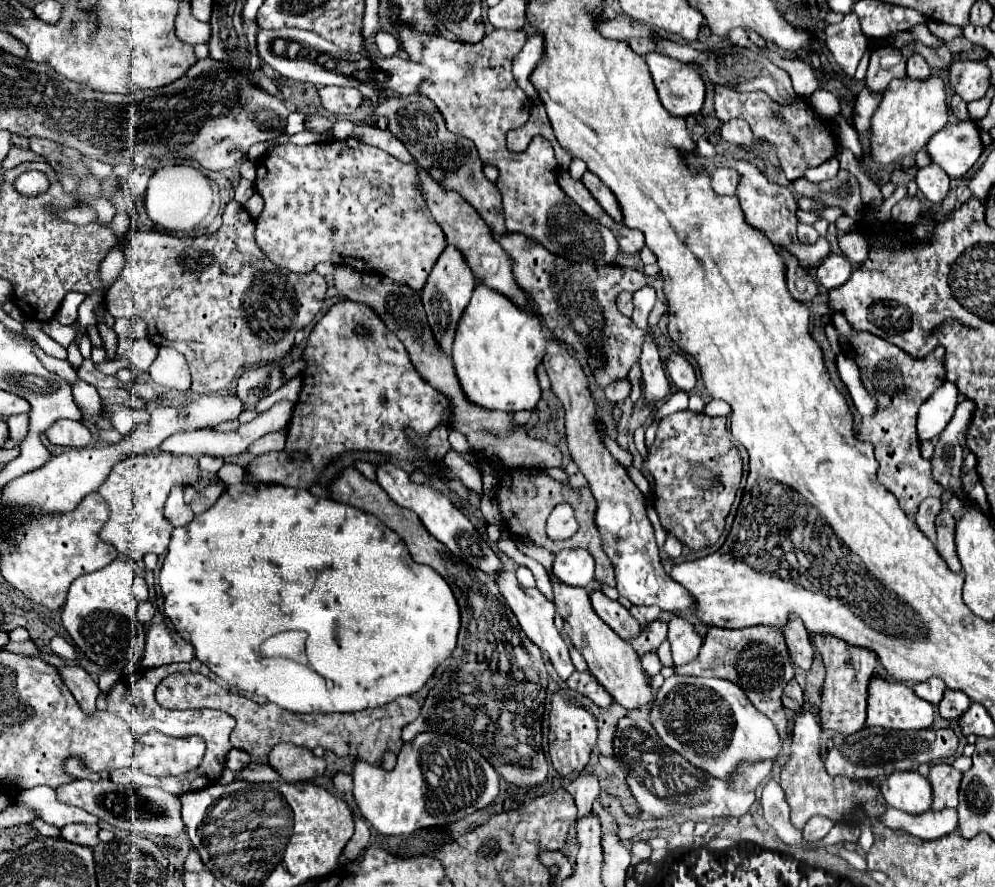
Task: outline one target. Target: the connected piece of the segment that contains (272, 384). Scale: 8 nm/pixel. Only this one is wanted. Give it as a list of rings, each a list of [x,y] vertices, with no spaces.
[[[269,363],[263,367],[251,367],[239,377],[237,397],[245,403],[245,409],[253,409],[255,403],[277,391],[283,383],[283,367],[277,363]]]

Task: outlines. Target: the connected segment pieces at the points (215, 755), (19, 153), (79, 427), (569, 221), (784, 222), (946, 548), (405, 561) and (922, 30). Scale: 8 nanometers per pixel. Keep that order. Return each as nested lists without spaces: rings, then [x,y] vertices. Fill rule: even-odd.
[[[167,665],[165,667],[153,667],[153,669],[143,669],[143,673],[137,677],[137,681],[133,683],[133,677],[123,677],[119,679],[111,691],[107,693],[107,711],[123,717],[131,729],[159,729],[165,735],[201,735],[207,743],[207,751],[205,757],[201,761],[201,765],[185,775],[175,775],[175,777],[149,777],[143,775],[139,771],[129,771],[129,769],[117,769],[111,773],[113,783],[133,783],[133,785],[155,785],[161,787],[167,793],[187,793],[187,791],[197,791],[203,789],[207,785],[213,785],[223,767],[225,767],[225,757],[231,749],[231,741],[229,735],[235,727],[235,721],[231,719],[231,715],[223,713],[223,711],[215,711],[215,709],[197,709],[197,711],[169,711],[163,709],[157,701],[155,701],[155,689],[159,685],[161,679],[165,679],[167,675]]]
[[[11,145],[11,149],[9,149],[9,155],[7,155],[7,159],[4,159],[2,164],[3,170],[12,169],[15,165],[19,165],[23,162],[43,162],[47,161],[47,159],[41,159],[41,155],[37,155],[37,153],[33,153],[31,149],[23,149],[23,147],[17,147],[17,145]]]
[[[59,419],[47,431],[47,439],[59,447],[85,447],[91,441],[89,429],[81,421]]]
[[[393,7],[393,27],[403,43],[403,49],[413,61],[433,67],[433,75],[421,83],[419,91],[433,99],[447,121],[447,129],[471,139],[479,157],[487,165],[499,169],[497,189],[503,197],[503,215],[507,231],[523,233],[535,239],[545,249],[565,255],[571,261],[591,265],[609,265],[609,259],[619,253],[613,233],[587,217],[557,185],[557,161],[547,139],[535,137],[521,153],[511,153],[505,145],[509,129],[525,125],[529,119],[529,99],[519,89],[511,75],[511,59],[523,47],[527,33],[513,29],[493,29],[481,43],[465,45],[435,35],[411,31],[399,23],[399,9]],[[463,63],[473,63],[471,73],[463,73]]]
[[[719,155],[715,161],[707,161],[707,159],[699,159],[699,161],[693,161],[689,159],[691,163],[691,169],[707,169],[709,165],[715,165],[715,167],[731,167],[735,171],[739,171],[741,175],[741,183],[739,183],[739,201],[741,201],[741,209],[743,209],[743,215],[745,215],[745,221],[761,231],[773,245],[777,251],[789,251],[793,257],[797,257],[797,261],[801,263],[801,267],[813,267],[817,265],[825,255],[831,253],[831,247],[829,247],[829,241],[827,239],[819,239],[815,245],[803,245],[797,241],[797,235],[795,235],[795,227],[797,227],[797,219],[795,219],[795,209],[797,209],[797,203],[795,203],[795,197],[793,197],[793,191],[789,187],[783,187],[783,185],[777,185],[773,181],[769,181],[755,165],[743,161],[743,159],[733,159],[733,157],[723,157]]]
[[[941,511],[937,515],[935,525],[937,525],[935,547],[937,547],[939,555],[945,559],[945,563],[949,565],[951,571],[961,573],[961,563],[959,563],[957,553],[955,553],[955,519],[951,517],[951,513]]]
[[[237,483],[237,485],[225,487],[225,491],[221,493],[221,497],[211,509],[207,509],[201,515],[195,515],[191,523],[177,527],[173,531],[169,551],[165,555],[161,575],[159,575],[159,587],[161,587],[161,593],[165,595],[165,613],[169,615],[177,633],[181,633],[183,639],[195,647],[195,657],[203,665],[207,665],[231,689],[263,695],[271,703],[277,703],[279,707],[285,707],[295,713],[351,713],[351,711],[387,705],[401,695],[415,695],[431,679],[433,671],[453,655],[457,645],[459,607],[457,607],[457,601],[453,599],[453,593],[449,591],[449,585],[441,579],[441,575],[437,575],[437,571],[433,571],[431,567],[413,563],[401,537],[389,531],[375,515],[357,511],[355,507],[333,501],[329,497],[313,497],[307,489],[283,487],[283,485],[271,485],[271,483]],[[291,629],[301,629],[307,633],[307,657],[321,661],[321,663],[309,663],[309,667],[325,679],[325,691],[321,689],[319,693],[315,691],[313,695],[283,695],[283,675],[277,675],[275,671],[265,669],[267,667],[265,663],[257,663],[261,661],[259,645],[269,637]],[[241,645],[247,645],[243,653],[241,653]]]
[[[927,23],[917,24],[910,29],[915,39],[927,46],[940,47],[944,42],[935,37],[928,29]]]

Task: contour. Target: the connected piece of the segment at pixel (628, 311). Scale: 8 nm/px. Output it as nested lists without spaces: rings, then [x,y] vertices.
[[[623,293],[623,295],[617,296],[616,301],[617,308],[626,317],[631,317],[634,305],[631,303],[631,293]]]

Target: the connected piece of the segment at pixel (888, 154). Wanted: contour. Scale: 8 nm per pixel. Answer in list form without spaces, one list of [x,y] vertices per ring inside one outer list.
[[[941,73],[929,79],[893,79],[883,93],[883,101],[871,117],[871,151],[873,157],[885,167],[909,153],[917,153],[925,143],[941,131],[949,121],[947,107],[947,79]]]

